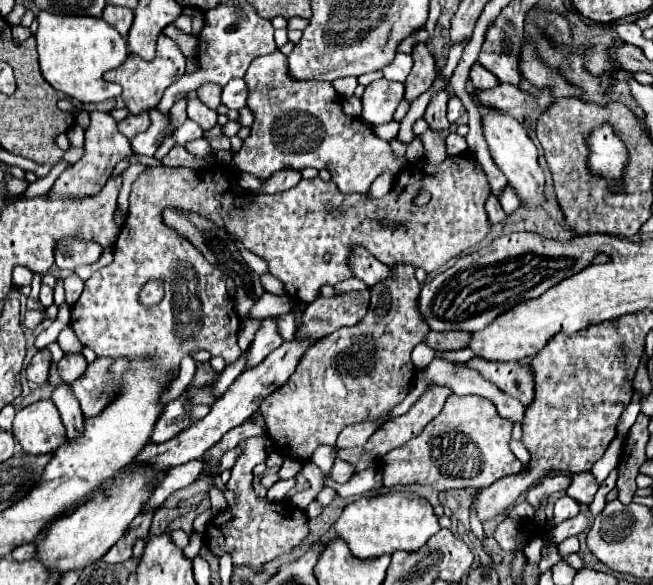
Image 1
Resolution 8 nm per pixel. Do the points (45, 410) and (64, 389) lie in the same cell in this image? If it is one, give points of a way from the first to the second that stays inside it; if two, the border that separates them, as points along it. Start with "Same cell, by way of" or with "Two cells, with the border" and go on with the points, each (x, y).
Two cells, with the border (50, 399), (55, 403), (58, 413), (61, 417), (63, 426), (65, 426), (67, 441)

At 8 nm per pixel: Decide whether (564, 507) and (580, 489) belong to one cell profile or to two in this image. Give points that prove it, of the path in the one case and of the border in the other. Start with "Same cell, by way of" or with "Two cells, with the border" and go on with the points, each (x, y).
Two cells, with the border (566, 494), (573, 498), (573, 500), (576, 500), (582, 507)

